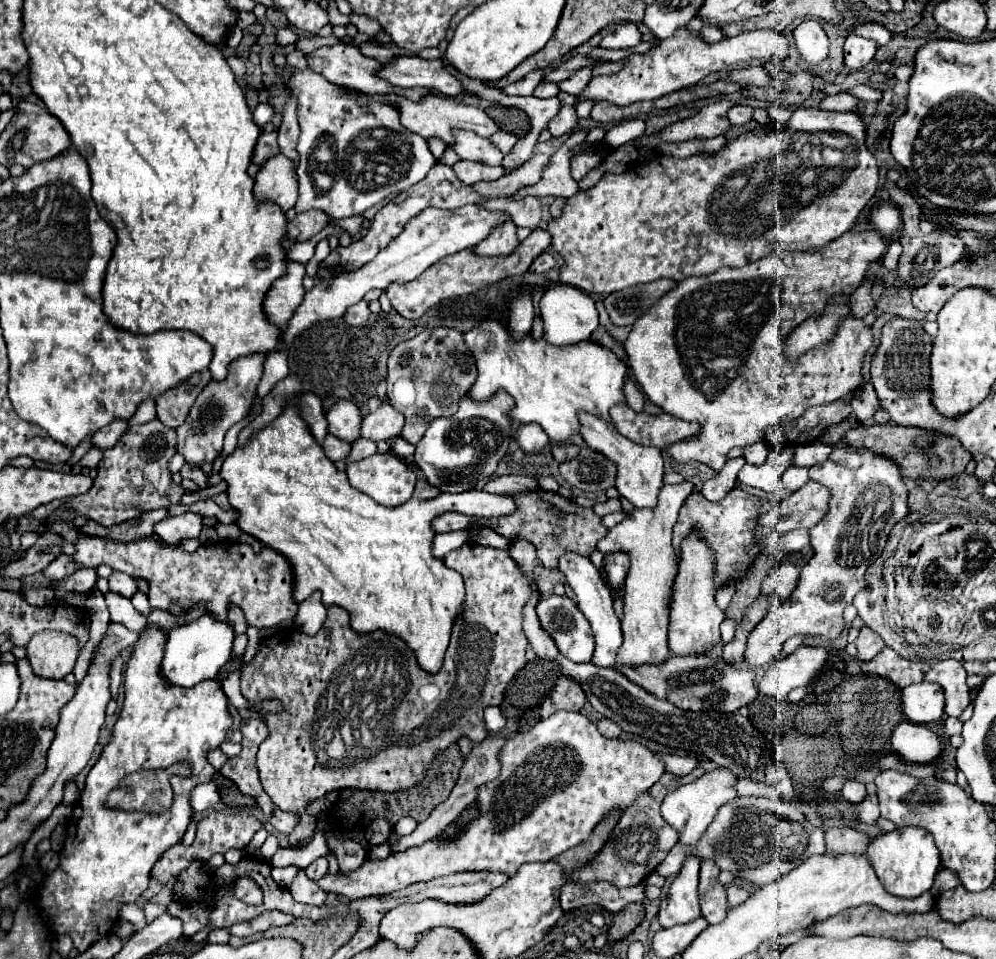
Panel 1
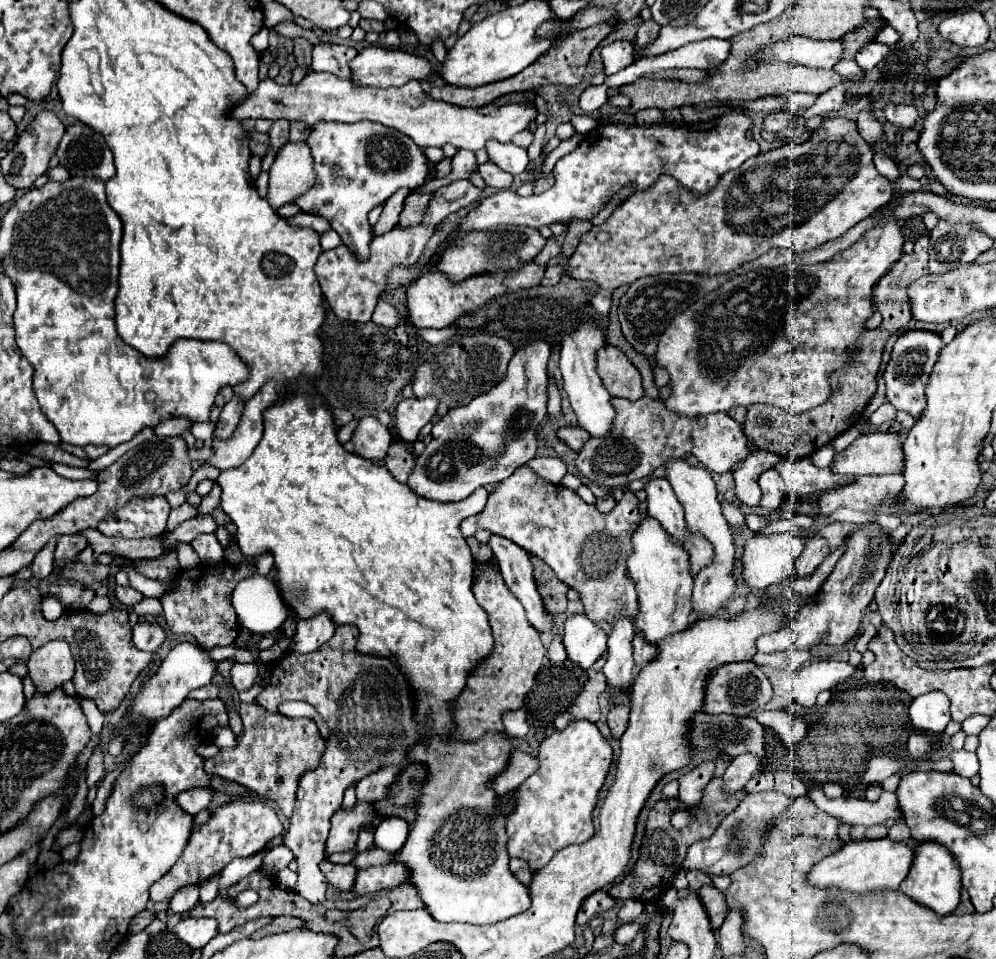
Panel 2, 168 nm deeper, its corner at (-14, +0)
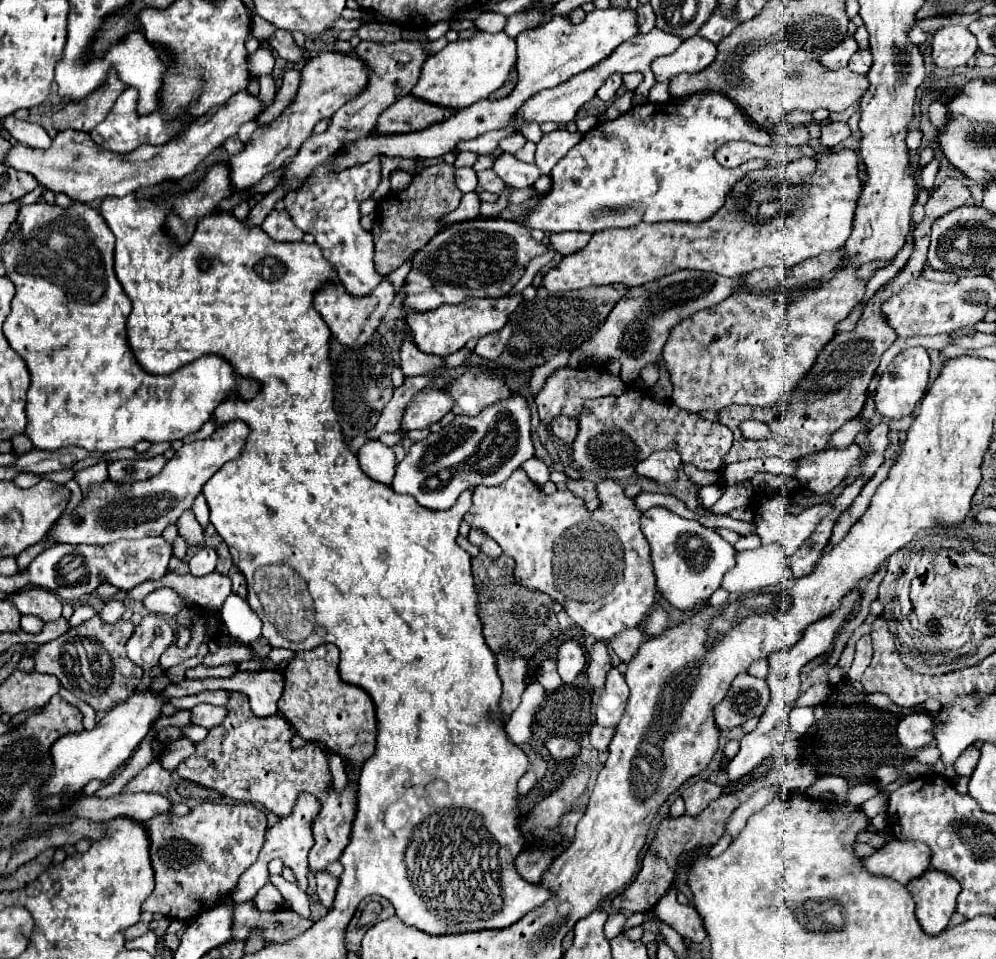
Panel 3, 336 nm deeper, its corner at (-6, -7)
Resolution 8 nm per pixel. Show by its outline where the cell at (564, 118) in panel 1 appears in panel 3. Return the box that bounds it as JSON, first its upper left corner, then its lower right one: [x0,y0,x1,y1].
[536,128,582,174]

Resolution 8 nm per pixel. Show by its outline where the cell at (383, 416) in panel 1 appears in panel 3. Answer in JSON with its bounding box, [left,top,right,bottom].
[400,390,452,434]

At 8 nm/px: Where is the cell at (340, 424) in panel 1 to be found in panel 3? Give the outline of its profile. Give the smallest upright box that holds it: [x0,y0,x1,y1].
[358,440,396,486]

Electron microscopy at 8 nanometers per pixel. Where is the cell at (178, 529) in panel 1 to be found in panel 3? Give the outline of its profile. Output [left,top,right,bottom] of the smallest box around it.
[190,548,216,576]

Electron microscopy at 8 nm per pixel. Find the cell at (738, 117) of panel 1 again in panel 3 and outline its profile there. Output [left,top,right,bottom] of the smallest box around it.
[784,126,810,146]

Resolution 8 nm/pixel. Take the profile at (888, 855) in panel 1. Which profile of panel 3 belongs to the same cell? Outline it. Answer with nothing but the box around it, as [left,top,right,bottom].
[906,868,960,936]

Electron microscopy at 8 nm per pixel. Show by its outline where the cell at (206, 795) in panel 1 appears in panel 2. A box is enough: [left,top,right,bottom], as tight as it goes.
[176,789,212,815]

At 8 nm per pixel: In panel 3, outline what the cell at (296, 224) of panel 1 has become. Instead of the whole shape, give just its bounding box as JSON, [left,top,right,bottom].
[262,210,304,242]

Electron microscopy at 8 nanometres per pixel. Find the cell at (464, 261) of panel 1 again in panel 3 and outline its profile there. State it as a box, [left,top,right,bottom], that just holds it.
[408,294,522,356]

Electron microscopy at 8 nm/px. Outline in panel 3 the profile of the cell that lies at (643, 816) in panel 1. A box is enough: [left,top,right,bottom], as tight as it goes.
[612,756,786,912]

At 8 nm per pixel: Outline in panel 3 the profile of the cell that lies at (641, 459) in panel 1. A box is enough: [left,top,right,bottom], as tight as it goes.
[642,506,736,612]

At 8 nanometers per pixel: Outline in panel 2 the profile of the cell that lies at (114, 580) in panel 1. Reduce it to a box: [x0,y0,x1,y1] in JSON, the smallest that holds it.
[114,585,144,607]

